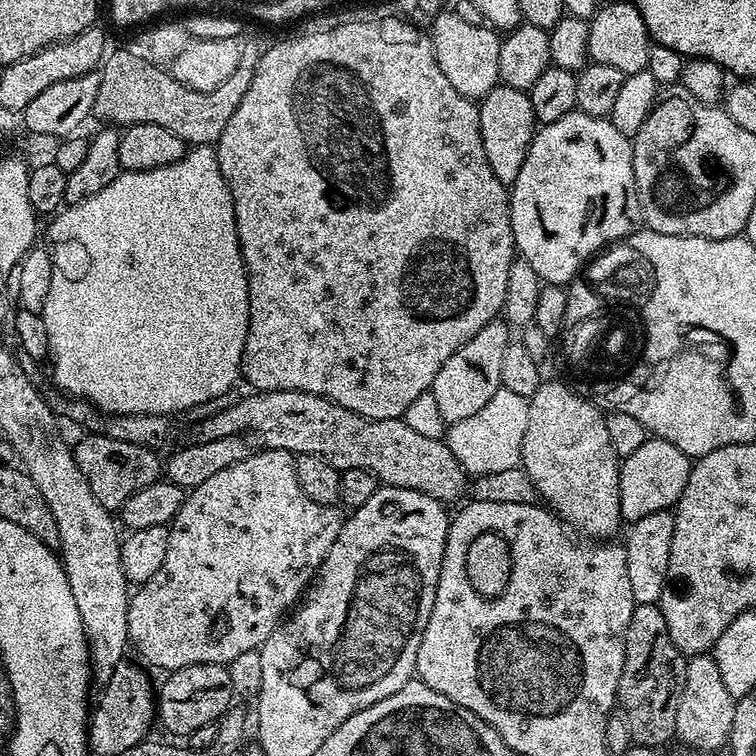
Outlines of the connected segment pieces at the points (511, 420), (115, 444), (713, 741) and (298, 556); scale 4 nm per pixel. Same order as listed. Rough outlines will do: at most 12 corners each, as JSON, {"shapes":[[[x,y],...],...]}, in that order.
{"shapes":[[[503,386],[447,425],[472,476],[521,463],[529,397]],[[81,436],[76,465],[94,498],[119,510],[161,479],[146,445]],[[711,654],[693,656],[676,736],[689,749],[729,743],[736,700]],[[171,451],[185,490],[128,602],[145,665],[226,666],[315,581],[342,518],[293,453]]]}

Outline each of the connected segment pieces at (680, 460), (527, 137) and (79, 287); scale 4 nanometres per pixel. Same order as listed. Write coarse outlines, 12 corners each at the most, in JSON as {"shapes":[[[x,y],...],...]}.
{"shapes":[[[649,438],[620,461],[620,515],[675,509],[693,461]],[[525,89],[479,101],[482,150],[510,186],[538,131]],[[215,147],[55,213],[52,380],[104,414],[241,379]]]}

